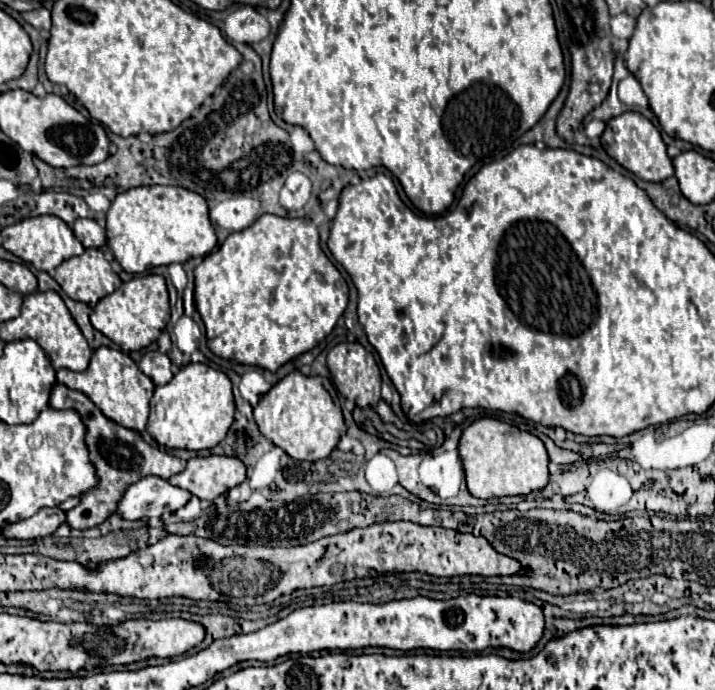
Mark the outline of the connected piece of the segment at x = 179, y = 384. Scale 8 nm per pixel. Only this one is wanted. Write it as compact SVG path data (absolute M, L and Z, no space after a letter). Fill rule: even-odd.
M186 364L180 368L174 378L164 384L156 386L154 396L150 400L150 418L148 418L148 432L150 436L166 448L186 448L186 450L210 450L226 438L226 432L234 420L234 398L232 398L232 382L224 372L218 372L206 364Z

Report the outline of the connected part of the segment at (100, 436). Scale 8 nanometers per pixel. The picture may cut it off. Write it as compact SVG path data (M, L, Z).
M56 384L52 388L50 394L50 408L54 410L76 410L84 422L86 434L84 434L84 442L88 448L88 458L92 462L92 466L96 468L96 478L98 484L94 488L90 488L88 492L84 492L82 496L78 496L78 504L70 510L66 510L66 524L70 528L76 530L86 530L92 526L102 524L112 512L114 512L114 504L118 502L118 496L122 496L122 492L126 490L128 484L138 482L144 476L156 474L164 480L168 480L170 476L178 474L180 470L184 470L184 462L168 452L162 452L158 448L152 448L148 442L142 440L142 436L136 430L128 430L124 426L120 426L118 422L106 418L88 396L84 396L82 392L70 390L64 384Z

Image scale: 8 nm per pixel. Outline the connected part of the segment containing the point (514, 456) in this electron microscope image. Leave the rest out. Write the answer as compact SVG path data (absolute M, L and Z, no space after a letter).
M496 418L472 422L462 432L458 452L464 464L468 490L476 498L522 496L538 492L548 484L548 454L542 440Z

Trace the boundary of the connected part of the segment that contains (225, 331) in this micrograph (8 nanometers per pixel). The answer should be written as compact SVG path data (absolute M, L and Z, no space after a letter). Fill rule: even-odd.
M262 214L252 226L248 226L246 230L240 230L240 232L232 232L224 244L208 254L194 270L194 302L196 302L196 308L204 320L204 326L206 326L206 338L208 338L208 348L220 356L220 358L226 358L226 360L238 360L240 364L250 364L250 366L260 366L260 368L266 368L270 372L276 372L282 364L286 364L288 360L312 350L318 342L322 342L330 332L332 328L336 326L338 318L342 316L342 312L346 310L346 304L348 304L348 284L346 280L342 278L342 274L338 272L338 268L328 260L328 256L322 252L320 248L320 238L318 238L318 228L316 224L310 220L310 218L280 218L280 216L274 216L274 214Z

